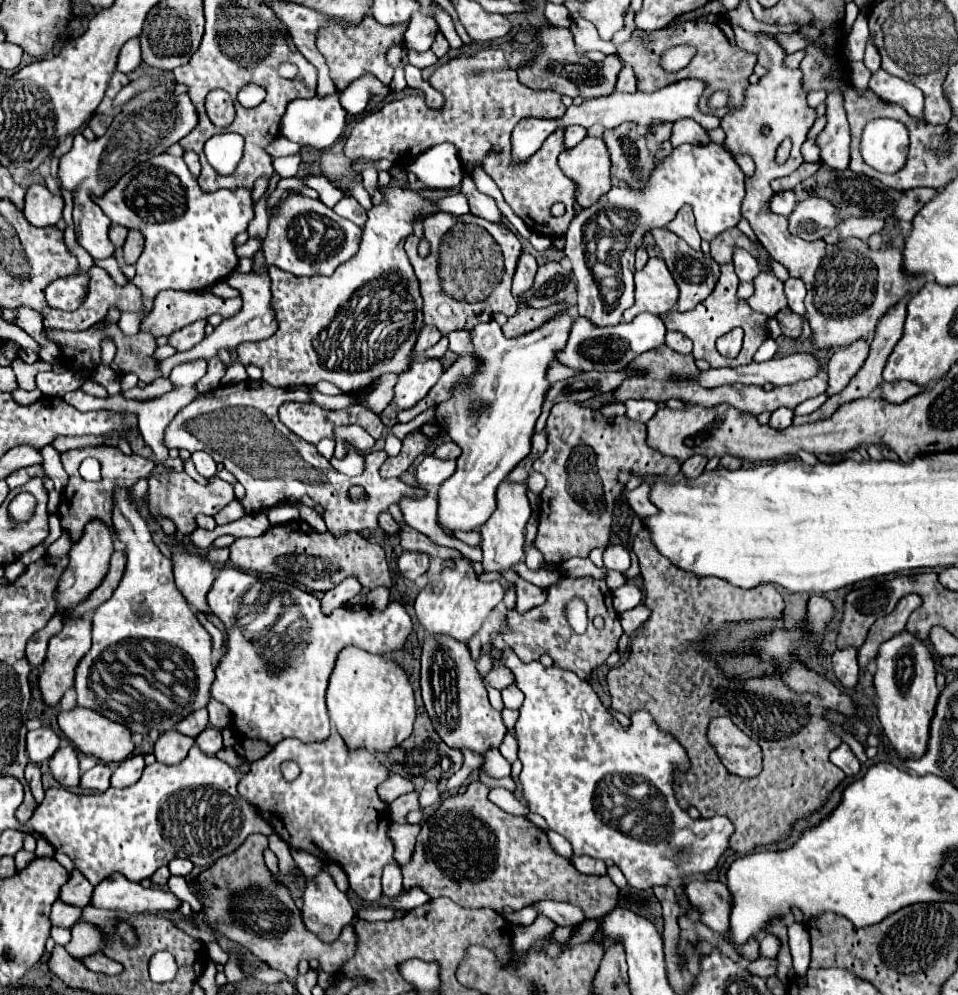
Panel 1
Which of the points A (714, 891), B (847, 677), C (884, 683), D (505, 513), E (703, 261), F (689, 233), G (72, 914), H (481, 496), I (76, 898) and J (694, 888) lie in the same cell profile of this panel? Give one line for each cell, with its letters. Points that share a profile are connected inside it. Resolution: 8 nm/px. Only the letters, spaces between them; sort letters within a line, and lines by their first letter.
A J
B
C
D
E
F
G
H
I

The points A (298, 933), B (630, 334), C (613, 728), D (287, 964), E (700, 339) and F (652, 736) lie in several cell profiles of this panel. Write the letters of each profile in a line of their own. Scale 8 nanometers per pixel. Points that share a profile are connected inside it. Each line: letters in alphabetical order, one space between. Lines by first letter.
A D
B
C F
E

